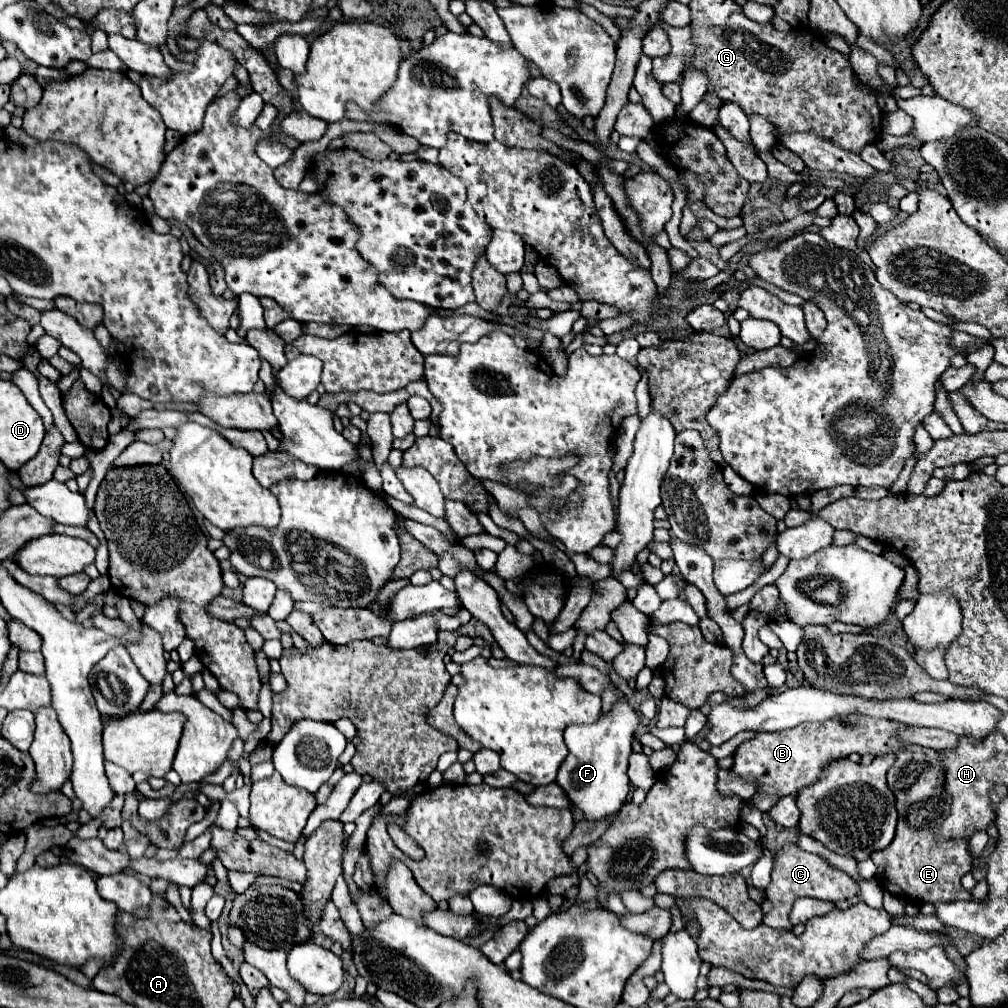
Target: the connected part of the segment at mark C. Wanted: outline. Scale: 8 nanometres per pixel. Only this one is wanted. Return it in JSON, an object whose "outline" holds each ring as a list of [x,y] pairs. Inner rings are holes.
{"outline":[[[786,844],[786,846],[778,848],[776,856],[774,856],[772,880],[766,888],[766,900],[772,902],[772,910],[768,914],[764,914],[762,924],[770,926],[770,928],[790,928],[788,914],[790,914],[790,908],[796,898],[809,896],[838,902],[838,900],[848,900],[848,898],[856,896],[858,890],[860,890],[860,886],[846,872],[830,866],[822,856],[804,852],[796,844]]]}

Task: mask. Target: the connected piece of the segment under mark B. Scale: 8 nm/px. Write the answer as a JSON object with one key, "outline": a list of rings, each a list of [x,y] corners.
{"outline":[[[850,714],[846,718],[836,716],[826,722],[804,722],[792,730],[756,732],[752,740],[742,742],[734,750],[732,772],[748,782],[756,782],[756,792],[770,796],[790,796],[796,794],[796,790],[816,782],[820,772],[832,760],[846,758],[852,752],[882,756],[902,750],[904,744],[896,740],[898,728],[902,728],[902,724],[892,720]]]}

